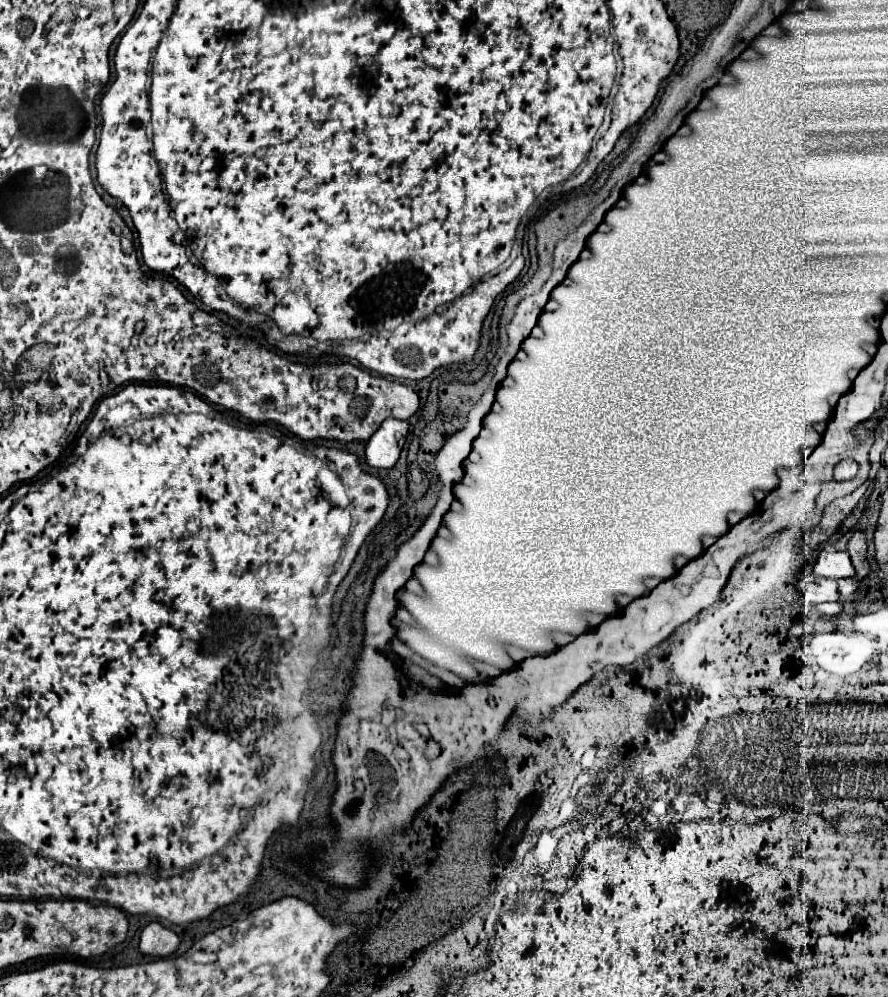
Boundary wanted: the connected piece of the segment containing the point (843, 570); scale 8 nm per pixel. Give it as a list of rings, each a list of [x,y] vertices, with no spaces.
[[[819,550],[819,558],[815,562],[815,574],[821,578],[833,578],[833,580],[849,580],[855,576],[855,568],[851,564],[851,558],[847,552],[831,552],[831,550]]]

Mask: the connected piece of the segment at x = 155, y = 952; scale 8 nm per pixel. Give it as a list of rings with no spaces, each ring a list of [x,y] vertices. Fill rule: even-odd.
[[[159,922],[145,926],[141,932],[139,950],[143,954],[163,958],[163,956],[169,956],[171,952],[175,952],[177,946],[179,946],[179,936],[173,930],[161,926]]]

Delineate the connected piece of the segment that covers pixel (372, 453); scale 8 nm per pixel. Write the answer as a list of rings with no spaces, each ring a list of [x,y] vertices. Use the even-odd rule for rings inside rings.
[[[385,420],[365,446],[365,462],[371,468],[383,468],[383,470],[393,468],[405,444],[407,430],[409,430],[407,422]]]

